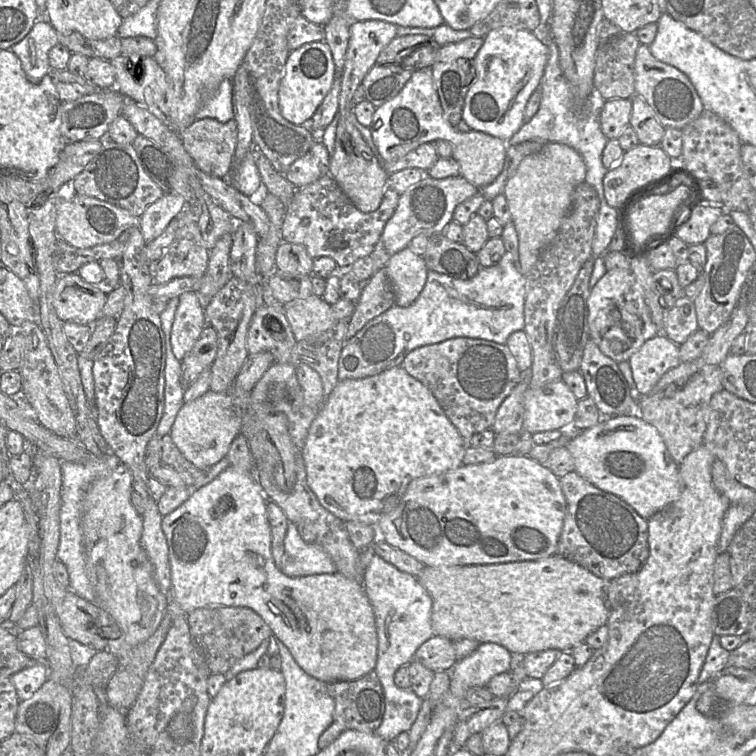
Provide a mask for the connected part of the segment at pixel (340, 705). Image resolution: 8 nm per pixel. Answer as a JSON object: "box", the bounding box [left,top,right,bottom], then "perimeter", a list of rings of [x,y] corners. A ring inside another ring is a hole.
{"box":[319,670,385,750],"perimeter":[[[375,670],[357,680],[327,683],[327,691],[335,701],[335,710],[331,725],[319,737],[320,750],[329,746],[344,731],[357,730],[364,733],[375,733],[380,727],[385,713],[385,698]]]}

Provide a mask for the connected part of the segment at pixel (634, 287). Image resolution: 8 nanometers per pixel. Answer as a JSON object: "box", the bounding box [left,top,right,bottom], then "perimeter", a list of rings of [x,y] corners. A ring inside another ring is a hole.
{"box":[587,270,659,363],"perimeter":[[[630,270],[607,271],[591,288],[587,304],[589,337],[616,363],[628,361],[647,340],[659,334],[642,296],[642,288]]]}

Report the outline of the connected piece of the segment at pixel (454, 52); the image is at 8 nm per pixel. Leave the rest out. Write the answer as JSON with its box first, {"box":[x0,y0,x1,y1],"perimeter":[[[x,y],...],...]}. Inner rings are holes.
{"box":[431,36,483,127],"perimeter":[[[472,36],[457,43],[441,46],[431,66],[433,82],[444,116],[454,127],[462,120],[465,97],[475,77],[474,59],[483,42],[483,37]]]}

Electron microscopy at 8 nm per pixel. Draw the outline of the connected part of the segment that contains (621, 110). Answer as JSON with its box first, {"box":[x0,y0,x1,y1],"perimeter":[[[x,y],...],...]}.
{"box":[600,99,631,139],"perimeter":[[[610,99],[602,103],[600,126],[608,139],[618,139],[623,130],[630,126],[631,99]]]}

